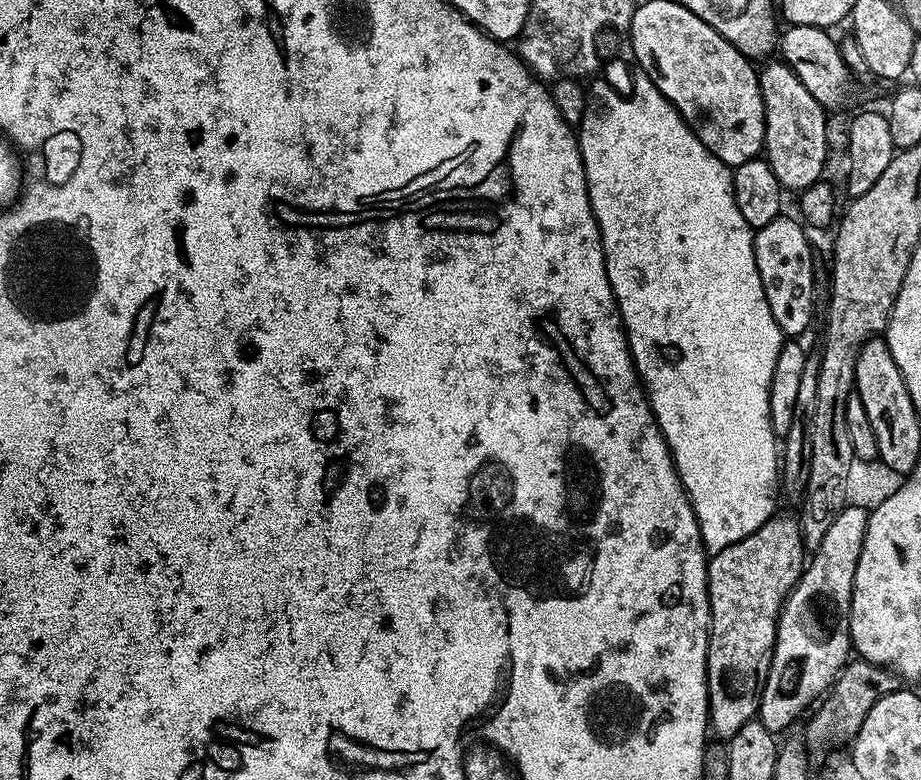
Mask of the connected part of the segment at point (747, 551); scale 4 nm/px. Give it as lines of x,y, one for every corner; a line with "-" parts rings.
773,515
772,519
766,521
754,534
742,538
742,542
734,542
734,546
726,546
726,550
711,553
708,562
708,601
710,602
710,614
712,615
712,621
708,627
708,719
711,731
713,733
717,732
720,735
717,737
720,738
730,738
734,734
738,734
738,730
742,730
742,726
749,724
759,713
762,690
768,677
770,662
776,645
776,624
780,620
780,612
784,608
784,601
792,592
793,586
800,581
800,575
806,571
806,549
800,533
800,521
795,515
780,515

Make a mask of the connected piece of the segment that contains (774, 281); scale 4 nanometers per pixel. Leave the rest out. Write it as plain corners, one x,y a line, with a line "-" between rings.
787,214
778,215
774,222
755,229
752,237
754,262
758,266
758,278
762,278
762,290
766,290
766,302
770,302
770,314
774,314
774,322
778,322
788,338
803,337
803,332
812,324
812,303
816,300
812,244
804,233
805,225
796,220
791,220

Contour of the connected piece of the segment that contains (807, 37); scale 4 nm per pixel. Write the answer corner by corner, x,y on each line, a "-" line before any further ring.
797,24
785,27
778,40
778,52
783,63
787,64
796,77
810,90
814,99
827,110
843,109
848,100
848,91
854,85
853,77
843,62
841,45
832,41
833,33
814,26
798,26

